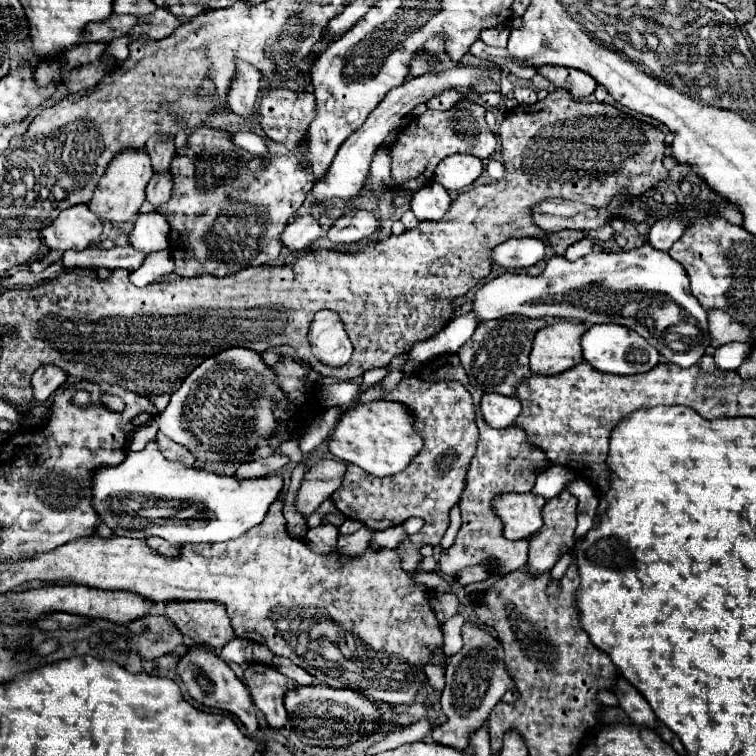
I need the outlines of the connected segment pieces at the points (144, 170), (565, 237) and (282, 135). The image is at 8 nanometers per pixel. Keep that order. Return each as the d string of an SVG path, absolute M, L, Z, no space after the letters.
M126 148L122 150L118 156L114 156L114 160L108 164L104 176L100 178L96 190L94 190L94 198L90 200L90 210L100 218L100 220L110 220L110 222L128 222L130 218L134 218L142 206L142 202L146 200L144 188L148 184L148 180L152 178L154 170L150 164L150 156L146 152L146 148Z
M562 230L562 232L550 234L548 240L550 240L550 246L552 246L552 250L554 250L556 254L564 254L564 250L566 250L570 244L582 240L582 232L576 232L576 230Z
M272 88L258 106L256 122L270 140L294 150L312 122L316 102L308 92L294 92L294 96L290 92L288 88Z

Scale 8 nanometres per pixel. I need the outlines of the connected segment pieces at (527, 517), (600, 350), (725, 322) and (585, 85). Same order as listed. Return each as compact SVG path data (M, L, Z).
M506 492L492 500L492 508L502 522L502 532L508 540L528 538L542 526L542 506L546 500L532 492Z
M596 324L586 330L582 336L584 360L592 364L600 372L610 374L640 374L652 370L660 362L660 354L652 348L638 332L630 328L622 328L618 324Z
M714 309L708 312L708 324L710 324L710 344L714 348L720 348L728 342L752 342L754 328L740 326L728 313Z
M544 66L538 68L538 72L548 78L554 86L568 90L574 98L586 98L594 94L596 80L588 76L586 72L580 72L576 68L560 68L560 66Z

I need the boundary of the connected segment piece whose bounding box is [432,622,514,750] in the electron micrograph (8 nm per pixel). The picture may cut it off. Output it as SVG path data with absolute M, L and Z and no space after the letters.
M466 622L462 626L462 638L464 638L462 650L448 658L446 688L440 698L448 722L432 730L432 738L438 744L458 750L464 750L468 746L468 736L486 722L490 710L500 702L504 692L514 688L512 678L508 676L502 662L504 650L500 648L500 642L490 632L482 630L476 622Z

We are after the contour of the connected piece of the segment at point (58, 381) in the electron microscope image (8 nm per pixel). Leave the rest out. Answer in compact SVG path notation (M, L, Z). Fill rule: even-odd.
M44 366L40 370L34 372L32 376L32 390L34 390L34 398L38 402L46 402L64 382L66 382L66 374L64 370L60 370L58 366Z

